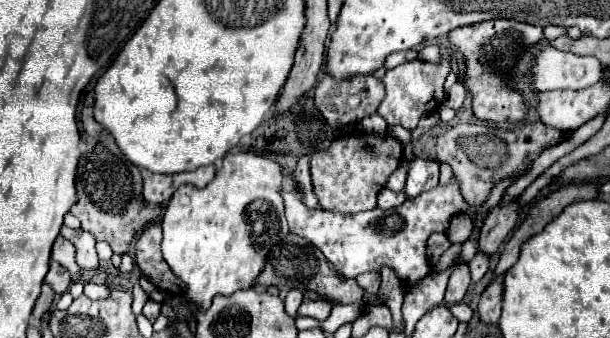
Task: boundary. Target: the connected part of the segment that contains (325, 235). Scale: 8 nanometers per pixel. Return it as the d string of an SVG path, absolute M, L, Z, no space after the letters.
M452 179L446 187L438 185L436 189L426 191L416 199L406 199L400 207L388 211L376 207L354 215L308 209L294 191L282 189L280 195L284 199L290 233L300 235L316 245L344 277L358 277L360 273L390 267L406 287L416 285L430 273L430 261L426 257L426 241L430 233L444 233L452 215L458 215L466 209L466 201L460 195L456 179Z

